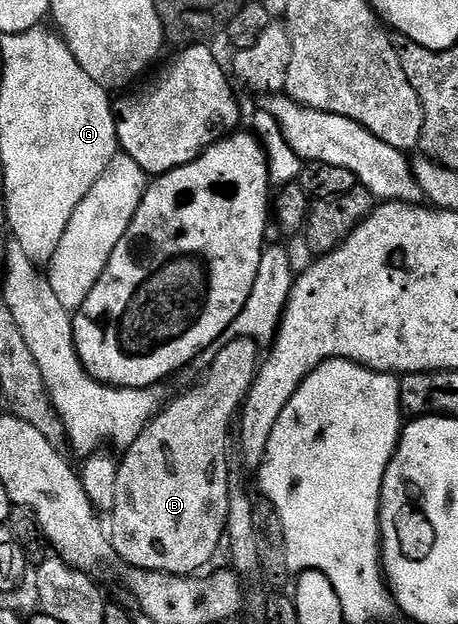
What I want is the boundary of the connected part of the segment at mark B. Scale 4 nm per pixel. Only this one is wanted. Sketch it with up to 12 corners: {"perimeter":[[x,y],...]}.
{"perimeter":[[238,338],[125,447],[114,553],[194,576],[226,538]]}

